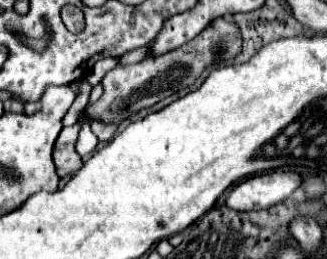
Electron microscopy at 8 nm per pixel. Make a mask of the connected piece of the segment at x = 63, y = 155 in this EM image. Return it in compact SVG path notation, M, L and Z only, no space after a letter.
M77 124L71 126L71 128L63 128L57 142L55 142L55 148L53 148L53 162L55 162L55 168L57 168L57 174L61 178L77 172L81 166L83 166L83 160L77 158L77 152L75 152L75 142L77 142Z

